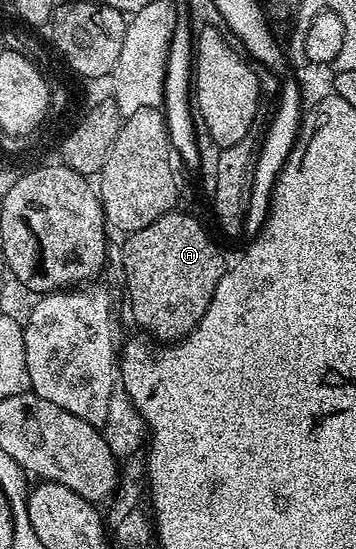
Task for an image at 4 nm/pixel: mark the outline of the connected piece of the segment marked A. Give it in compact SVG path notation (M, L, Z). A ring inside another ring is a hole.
M182 209L167 211L157 217L153 225L145 225L145 229L130 232L126 239L127 244L123 247L123 275L127 278L127 299L131 302L131 315L135 318L136 325L141 330L148 331L143 333L152 340L160 339L160 344L179 342L194 329L201 317L205 317L205 309L209 309L209 301L213 301L217 281L221 281L225 270L218 245L211 240L210 233Z

